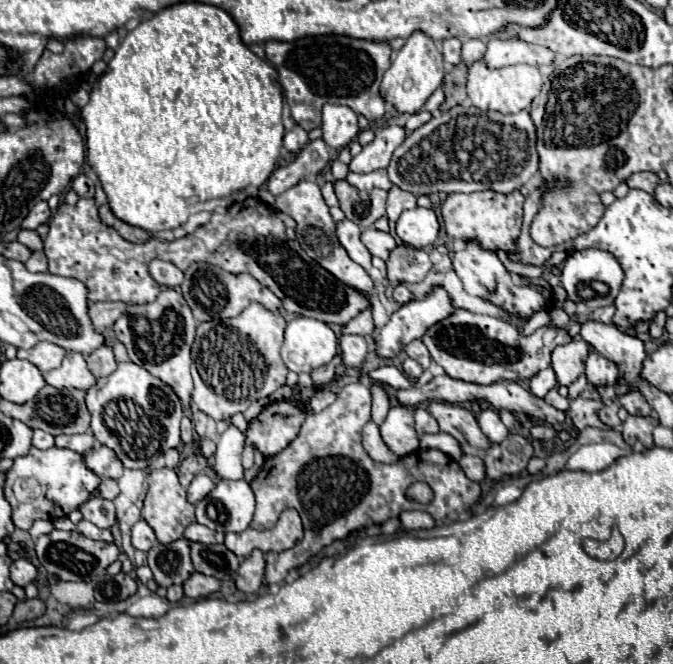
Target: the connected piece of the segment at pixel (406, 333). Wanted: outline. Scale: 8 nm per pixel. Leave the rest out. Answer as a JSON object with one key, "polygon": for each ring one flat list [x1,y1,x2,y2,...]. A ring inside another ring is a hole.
{"polygon":[[440,286,434,288,424,300,408,302,408,304,400,306,400,310,390,316,388,324,382,326,382,328,378,330,378,334,374,336,374,340,372,340,372,342,374,342,374,352,376,352,380,358,388,358,388,360,396,358,396,354,400,354,406,344,410,344,410,342,416,340,416,338,422,338,430,326,434,326,436,322,444,320,444,318,450,316,452,312,454,312,454,306,452,306,452,302,450,302,450,296,444,292,444,288,440,288]]}

